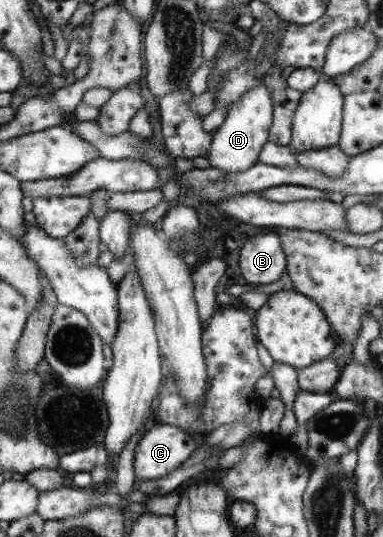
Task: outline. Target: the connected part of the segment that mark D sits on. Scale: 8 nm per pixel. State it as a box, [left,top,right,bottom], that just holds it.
[206,81,273,171]

